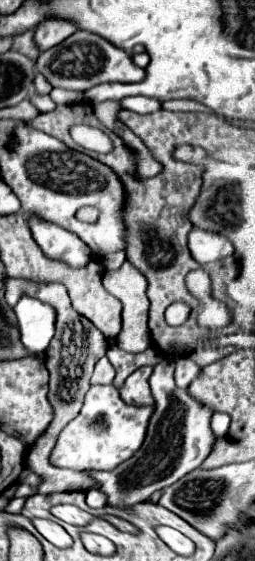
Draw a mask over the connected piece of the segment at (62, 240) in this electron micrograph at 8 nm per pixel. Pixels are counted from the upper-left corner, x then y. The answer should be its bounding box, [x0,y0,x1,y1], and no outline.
[28,215,92,267]

